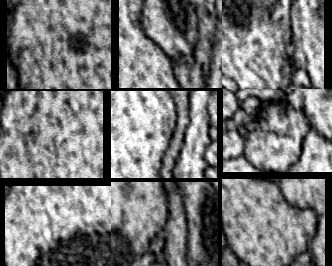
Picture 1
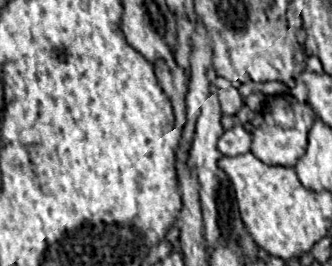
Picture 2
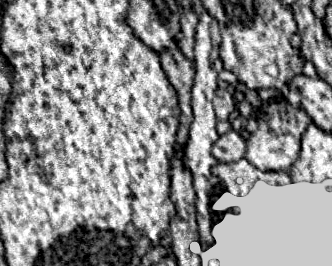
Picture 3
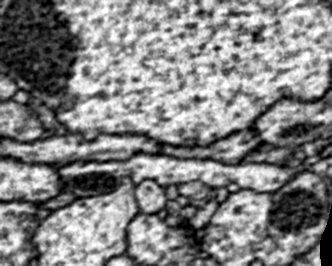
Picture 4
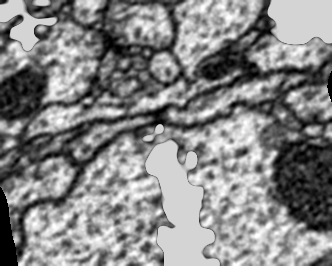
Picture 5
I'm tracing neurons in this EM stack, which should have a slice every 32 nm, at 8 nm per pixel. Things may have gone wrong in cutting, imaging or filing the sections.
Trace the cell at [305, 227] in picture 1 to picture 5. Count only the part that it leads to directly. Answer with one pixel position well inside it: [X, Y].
[225, 1]

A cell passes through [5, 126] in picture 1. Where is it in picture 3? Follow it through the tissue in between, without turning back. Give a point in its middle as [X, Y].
[89, 133]

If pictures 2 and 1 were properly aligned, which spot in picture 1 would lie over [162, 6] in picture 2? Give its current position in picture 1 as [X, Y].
[183, 0]

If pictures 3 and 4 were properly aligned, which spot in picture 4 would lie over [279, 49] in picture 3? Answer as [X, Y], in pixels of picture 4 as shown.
[246, 249]

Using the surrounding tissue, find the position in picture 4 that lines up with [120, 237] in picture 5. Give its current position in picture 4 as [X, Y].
[239, 46]

